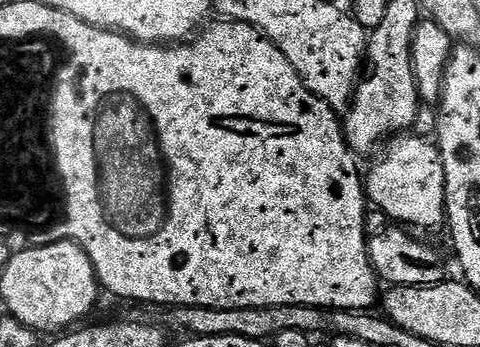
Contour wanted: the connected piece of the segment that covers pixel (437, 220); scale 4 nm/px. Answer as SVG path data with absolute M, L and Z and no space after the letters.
M411 135L396 136L386 146L387 154L376 163L371 177L369 173L365 189L370 204L380 205L395 220L392 222L416 230L435 229L442 221L444 224L447 207L447 172L443 166L443 154L432 142L430 145L419 137L407 136Z

